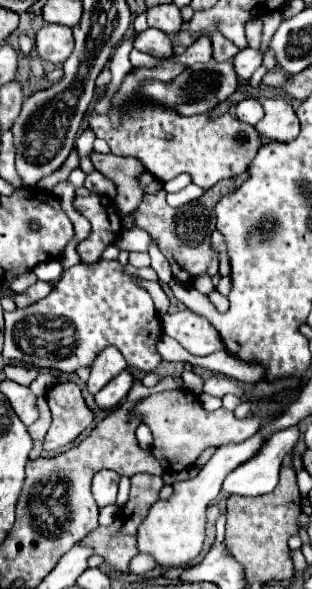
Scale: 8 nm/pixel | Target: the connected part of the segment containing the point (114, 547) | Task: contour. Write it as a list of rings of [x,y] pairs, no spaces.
[[[138,474],[138,476],[132,476],[130,500],[128,500],[128,504],[120,510],[120,514],[116,516],[116,520],[114,520],[110,526],[106,526],[106,528],[104,528],[104,526],[98,526],[96,530],[92,530],[80,544],[82,544],[82,546],[88,546],[88,548],[92,548],[96,554],[104,556],[106,564],[112,566],[114,570],[126,572],[130,560],[138,554],[138,548],[136,548],[138,524],[146,518],[150,506],[158,500],[158,492],[160,492],[162,486],[164,486],[164,482],[162,482],[160,476],[154,476],[154,474]]]

